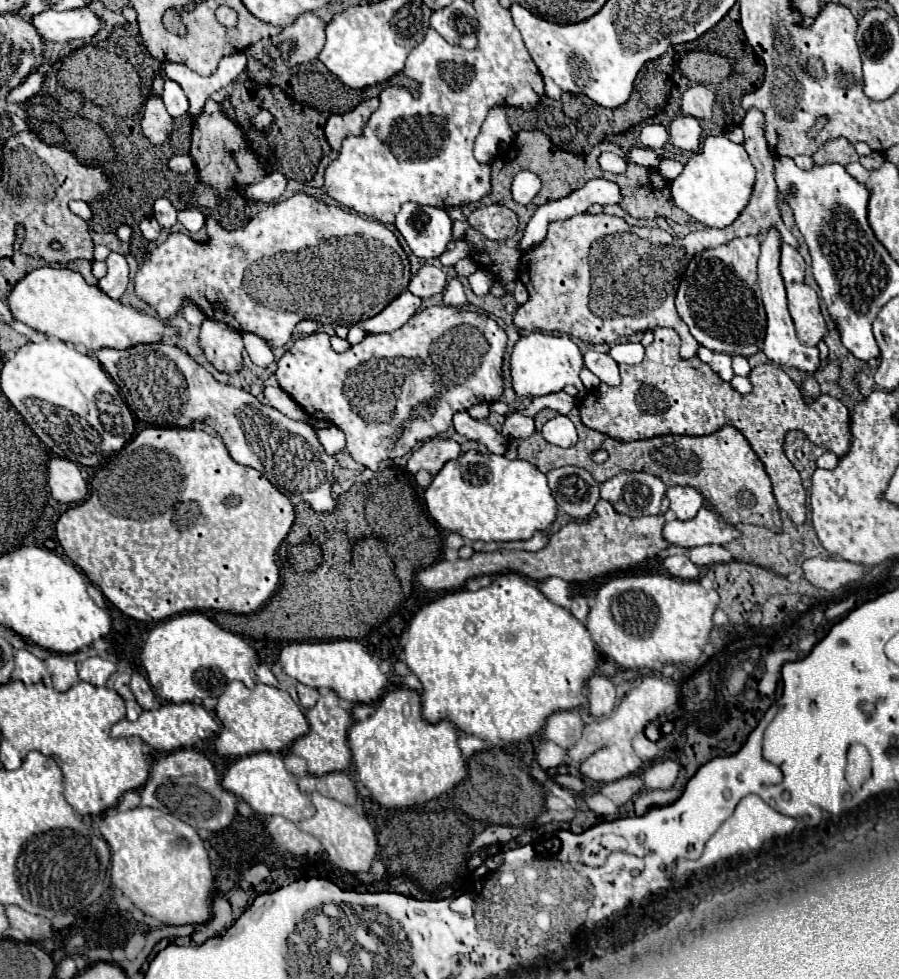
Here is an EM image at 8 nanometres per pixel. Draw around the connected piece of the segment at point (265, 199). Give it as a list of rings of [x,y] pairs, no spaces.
[[[268,173],[262,181],[250,183],[244,187],[244,197],[252,201],[262,201],[262,203],[272,203],[276,201],[284,189],[286,189],[288,179],[282,173]]]

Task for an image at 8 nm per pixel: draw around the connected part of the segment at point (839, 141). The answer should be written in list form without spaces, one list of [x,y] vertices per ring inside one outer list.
[[[836,137],[836,139],[830,139],[826,141],[814,155],[812,155],[814,163],[830,163],[830,161],[836,161],[836,163],[842,163],[842,165],[848,165],[848,163],[854,163],[858,161],[858,153],[854,149],[854,145],[844,139],[844,137]]]

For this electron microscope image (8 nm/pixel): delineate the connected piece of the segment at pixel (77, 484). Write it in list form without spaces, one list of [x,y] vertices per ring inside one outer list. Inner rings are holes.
[[[54,457],[48,463],[48,491],[56,501],[80,503],[88,495],[88,481],[76,463]]]

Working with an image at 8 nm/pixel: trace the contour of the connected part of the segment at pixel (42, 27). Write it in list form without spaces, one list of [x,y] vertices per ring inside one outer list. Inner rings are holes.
[[[88,7],[72,11],[44,11],[42,15],[36,15],[32,23],[46,43],[64,43],[72,39],[88,41],[88,37],[94,37],[106,25],[106,21]]]

